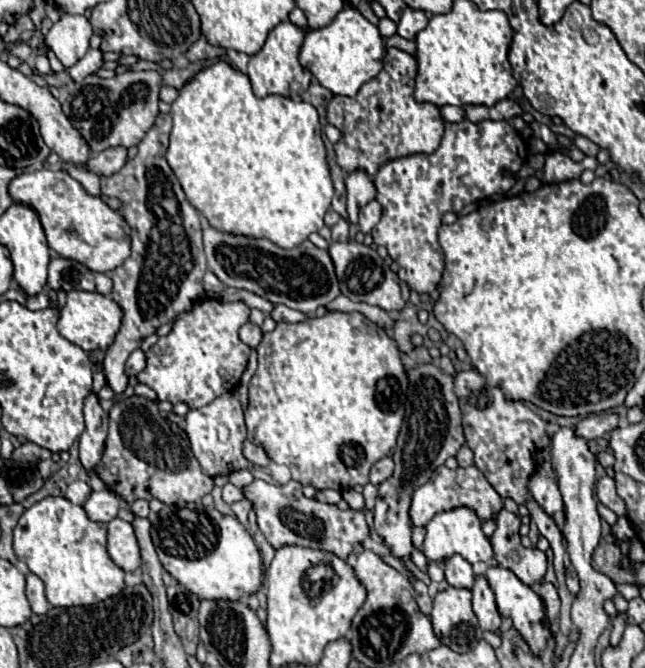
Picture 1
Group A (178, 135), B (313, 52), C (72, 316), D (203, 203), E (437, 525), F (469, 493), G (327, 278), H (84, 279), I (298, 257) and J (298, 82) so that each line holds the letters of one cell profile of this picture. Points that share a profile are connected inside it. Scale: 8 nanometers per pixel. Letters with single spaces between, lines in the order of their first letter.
A D
B
C
E
F
G I
H
J

